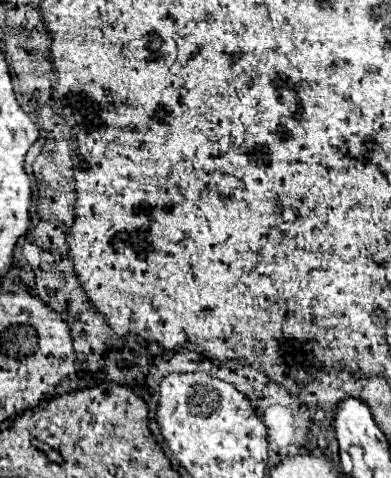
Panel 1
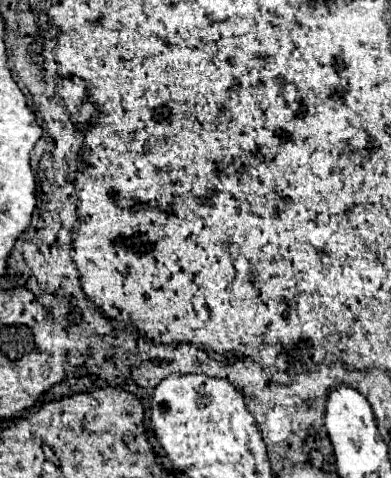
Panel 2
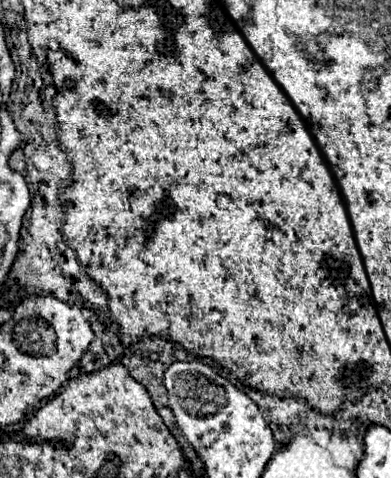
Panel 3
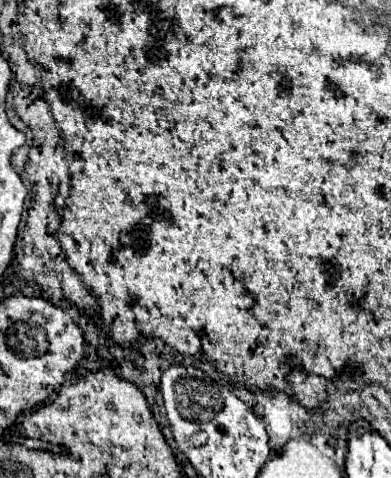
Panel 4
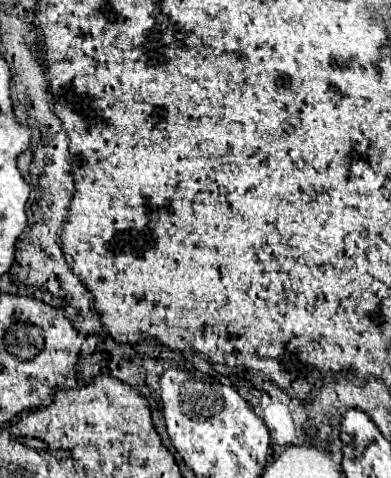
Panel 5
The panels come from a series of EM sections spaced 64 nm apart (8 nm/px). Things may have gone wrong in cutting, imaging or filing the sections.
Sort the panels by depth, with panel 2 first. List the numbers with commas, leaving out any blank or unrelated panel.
2, 1, 5, 4, 3

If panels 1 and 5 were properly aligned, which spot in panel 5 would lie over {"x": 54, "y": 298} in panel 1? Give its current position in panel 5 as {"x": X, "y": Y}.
{"x": 54, "y": 298}

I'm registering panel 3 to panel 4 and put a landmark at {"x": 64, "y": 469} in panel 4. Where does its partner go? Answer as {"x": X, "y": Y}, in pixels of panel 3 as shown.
{"x": 68, "y": 467}

